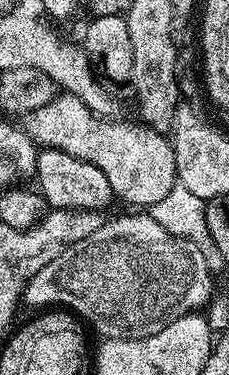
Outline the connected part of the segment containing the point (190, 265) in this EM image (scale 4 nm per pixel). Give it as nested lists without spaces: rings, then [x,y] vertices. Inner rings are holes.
[[[147,213],[130,214],[134,215],[120,215],[116,219],[107,218],[105,222],[103,222],[102,227],[96,229],[96,233],[84,237],[84,241],[59,250],[57,254],[55,254],[54,259],[48,261],[48,265],[44,265],[44,269],[40,269],[40,273],[36,273],[36,277],[32,277],[28,281],[28,285],[22,290],[22,303],[25,304],[25,306],[40,307],[36,309],[50,309],[57,305],[59,308],[73,313],[79,320],[83,321],[83,319],[87,319],[87,321],[102,334],[101,338],[103,340],[143,339],[144,337],[152,337],[152,333],[160,333],[160,329],[172,325],[172,321],[176,321],[182,315],[188,315],[205,308],[212,299],[212,293],[210,293],[212,274],[209,269],[205,267],[205,262],[202,260],[199,249],[195,247],[189,239],[173,236],[172,233],[168,233],[163,226],[154,221]]]

